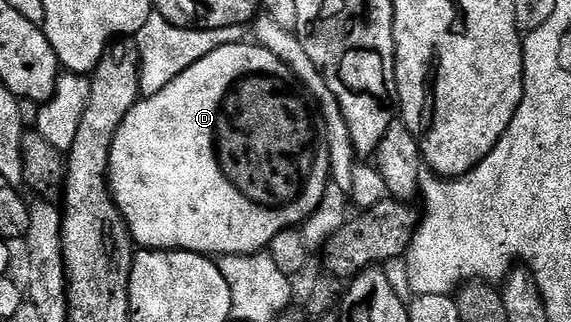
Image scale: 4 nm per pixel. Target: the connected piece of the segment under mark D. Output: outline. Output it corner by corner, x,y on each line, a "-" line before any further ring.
244,43
244,44
242,44
242,45
226,45
226,46
225,46
225,47
221,47
221,48
220,48
220,49
219,49
219,52
217,52
217,53
210,53
210,54
209,54
209,55
205,55
205,59
204,59
204,60
203,60
203,61
199,61
199,62
198,62
198,63
197,63
197,64
196,64
196,65
195,65
195,68
193,68
193,69
186,69
186,70
185,70
185,71
181,71
181,75
180,75
180,76
179,76
179,77
178,77
178,78
177,78
177,79
173,79
173,83
172,83
172,84
171,84
171,85
170,85
170,86
169,86
169,87
165,87
165,88
164,88
164,89
163,89
163,92
161,92
161,93
158,93
158,94
157,94
157,96
155,96
155,98
153,98
153,99
143,99
143,100
140,100
140,102
139,102
139,104
138,104
138,106
137,106
137,108
135,108
135,109
134,109
134,111
132,111
132,113
131,113
131,115
130,115
130,117
127,117
127,118
126,118
126,119
125,119
125,123
124,123
124,124
123,124
123,128
122,128
122,130
121,130
121,132
119,132
119,133
118,133
118,135
117,135
117,136
115,136
115,147
114,147
114,150
113,150
113,192
114,192
114,194
115,194
115,201
116,201
116,203
118,203
118,205
120,205
120,207
121,207
121,208
122,208
122,210
123,210
123,218
125,218
125,220
127,220
127,222
129,222
129,228
130,228
130,230
131,230
131,236
132,236
132,238
135,238
135,239
137,239
137,241
138,241
138,244
139,244
139,245
140,245
140,246
143,246
143,247
178,247
178,248
180,248
180,249
182,249
182,250
184,250
184,251
186,251
186,252
188,252
188,253
201,253
201,254
204,254
204,255
222,255
222,254
224,254
224,253
257,253
257,252
260,252
260,249
261,249
261,247
267,247
267,246
270,246
270,243
271,243
271,240
272,240
272,239
273,239
273,235
277,235
277,234
278,234
278,233
279,233
279,232
281,232
281,231
282,231
282,230
283,230
283,229
289,229
289,228
292,228
292,227
295,227
295,226
298,226
298,225
299,225
299,224
300,224
300,223
303,223
303,222
304,222
304,221
306,221
306,220
307,220
307,217
308,217
308,214
311,214
311,213
312,213
312,212
314,212
314,210
315,210
315,209
316,209
316,206
318,206
318,205
319,205
319,204
320,204
320,203
321,203
321,201
322,201
322,197
323,197
323,192
324,192
324,189
325,189
325,188
326,188
326,186
327,186
327,185
328,185
328,182
330,182
330,181
331,181
331,168
330,168
330,167
329,167
329,143
328,143
328,142
327,142
327,141
324,141
324,139
323,139
323,119
322,119
322,116
321,116
321,114
320,114
320,112
319,112
319,110
318,110
318,108
315,108
315,107
311,107
311,110
309,110
309,111
308,111
308,113
307,113
307,101
308,101
308,105
309,105
309,97
308,97
308,94
307,94
307,93
306,93
306,92
305,92
305,90
304,90
304,88
303,88
303,86
302,86
302,85
300,85
300,84
299,84
299,82
298,82
298,80
296,80
296,78
295,78
295,77
294,77
294,76
293,76
293,74
292,74
292,71
291,71
291,68
290,68
290,67
288,67
288,65
286,65
286,64
285,64
285,63
281,63
281,62
280,62
280,61
277,61
277,60
276,60
276,59
275,59
275,57
274,57
274,55
272,55
272,54
271,54
271,53
269,53
269,52
266,52
266,51
261,51
261,50
260,50
260,48
259,48
259,46
258,46
258,45
256,45
256,44
254,44
254,43

